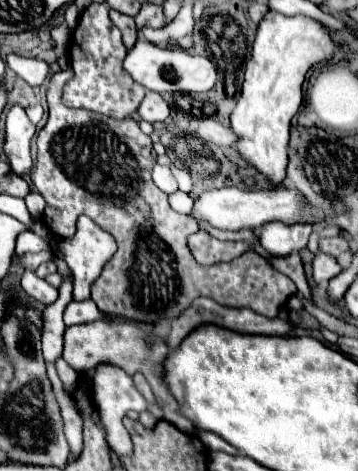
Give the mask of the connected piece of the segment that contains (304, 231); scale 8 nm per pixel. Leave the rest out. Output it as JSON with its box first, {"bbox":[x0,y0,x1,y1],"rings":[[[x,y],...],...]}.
{"bbox":[260,221,312,255],"rings":[[[270,221],[260,229],[260,243],[270,255],[288,255],[292,251],[300,251],[308,245],[308,237],[312,233],[312,225],[300,221],[298,225]]]}

